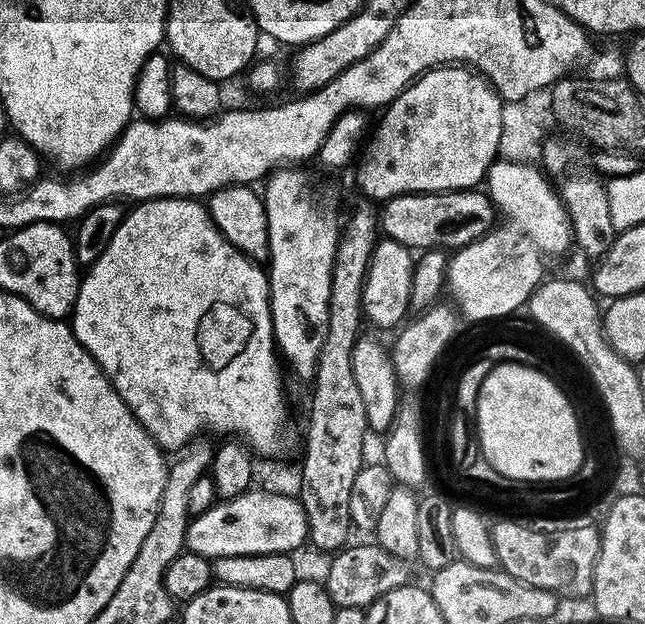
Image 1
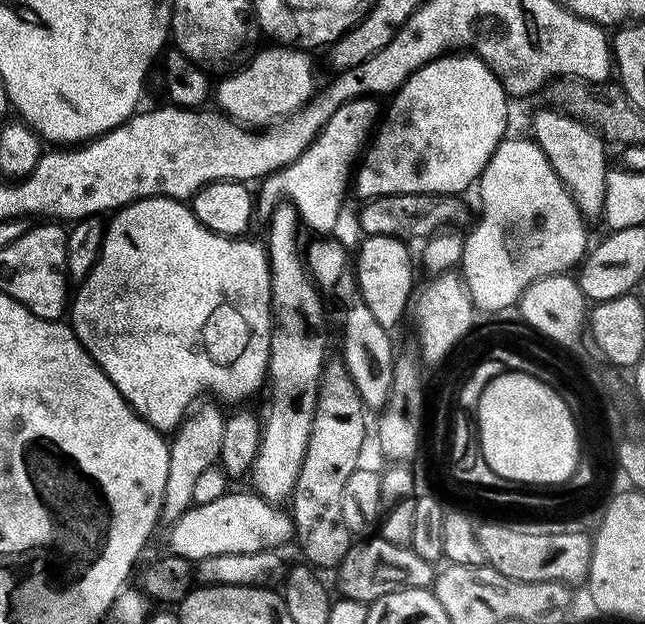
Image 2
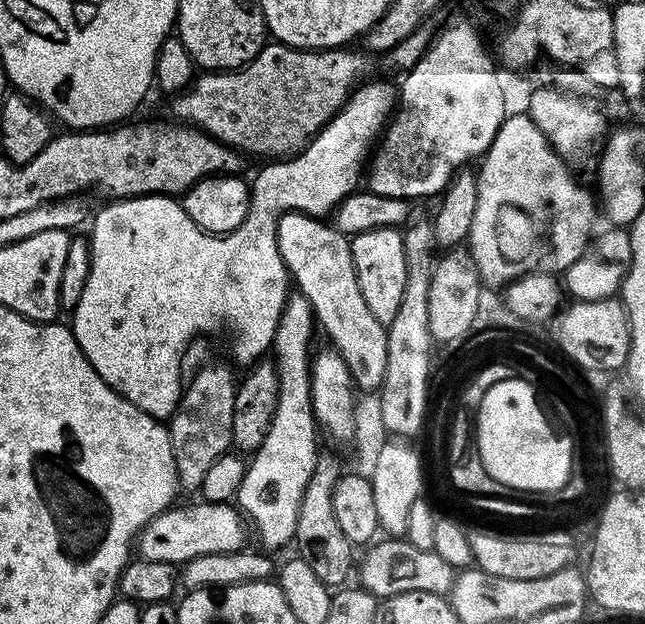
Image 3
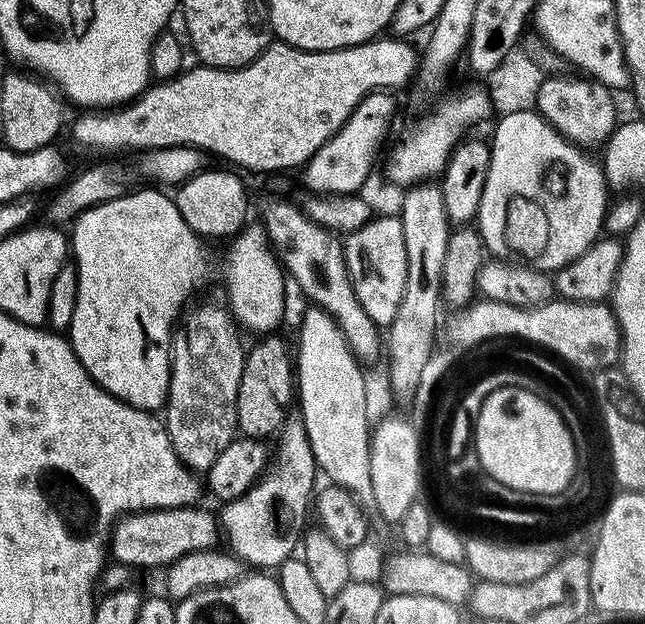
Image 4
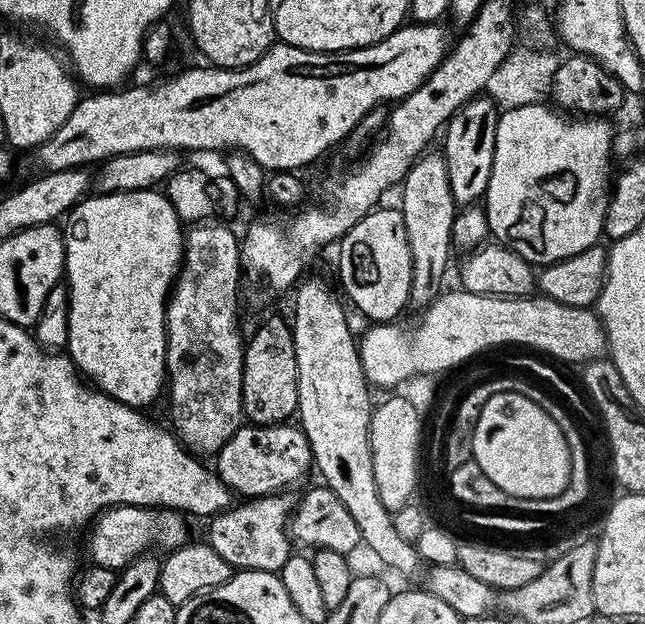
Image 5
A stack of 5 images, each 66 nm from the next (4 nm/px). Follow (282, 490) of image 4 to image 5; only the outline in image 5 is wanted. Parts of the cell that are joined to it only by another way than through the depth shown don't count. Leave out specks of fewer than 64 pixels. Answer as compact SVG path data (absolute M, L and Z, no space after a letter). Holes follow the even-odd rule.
M291 495L258 496L237 503L207 521L207 543L236 570L279 573L290 555L290 521L294 511Z

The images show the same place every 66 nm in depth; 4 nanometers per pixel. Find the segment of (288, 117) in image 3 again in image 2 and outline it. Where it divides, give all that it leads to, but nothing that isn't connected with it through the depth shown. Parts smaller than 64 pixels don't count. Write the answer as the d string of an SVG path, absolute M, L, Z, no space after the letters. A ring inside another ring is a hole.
M296 46L272 47L276 48L268 48L265 52L257 51L239 69L241 72L237 76L226 77L214 88L214 104L215 100L217 104L215 107L229 120L243 124L249 130L264 130L277 120L294 115L318 91L316 68L307 51Z

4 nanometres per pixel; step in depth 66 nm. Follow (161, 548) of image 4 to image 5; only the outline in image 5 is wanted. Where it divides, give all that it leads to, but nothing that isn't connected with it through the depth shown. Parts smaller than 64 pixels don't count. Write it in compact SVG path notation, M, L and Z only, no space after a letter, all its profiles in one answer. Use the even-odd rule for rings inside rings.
M134 504L109 508L96 517L90 528L88 552L92 555L91 563L98 568L119 570L142 555L160 550L156 548L180 548L190 540L187 522L179 511L170 508L142 508Z

